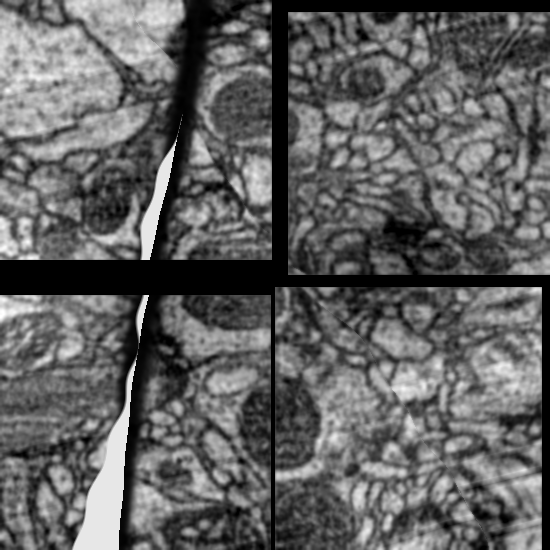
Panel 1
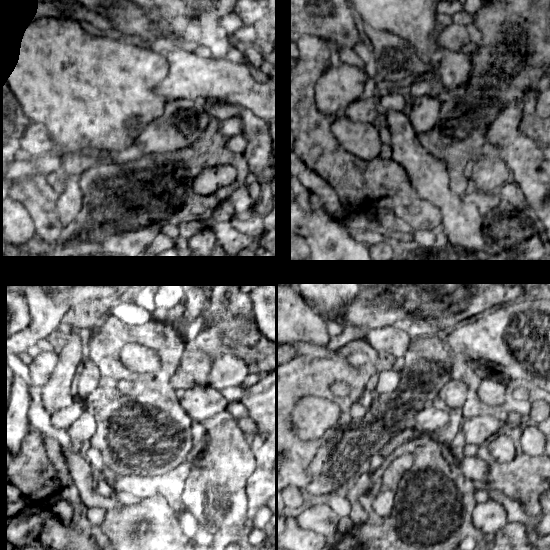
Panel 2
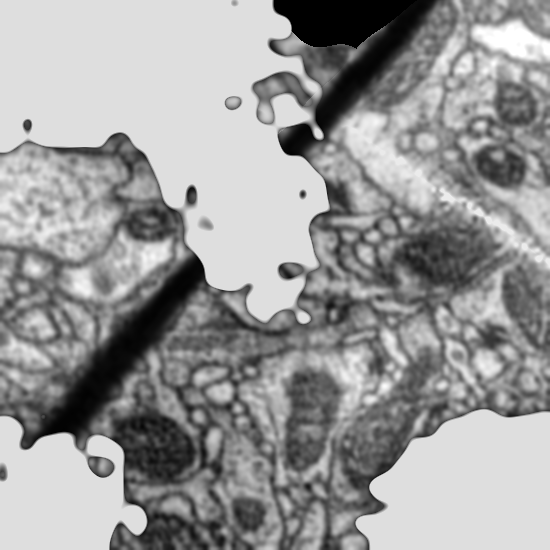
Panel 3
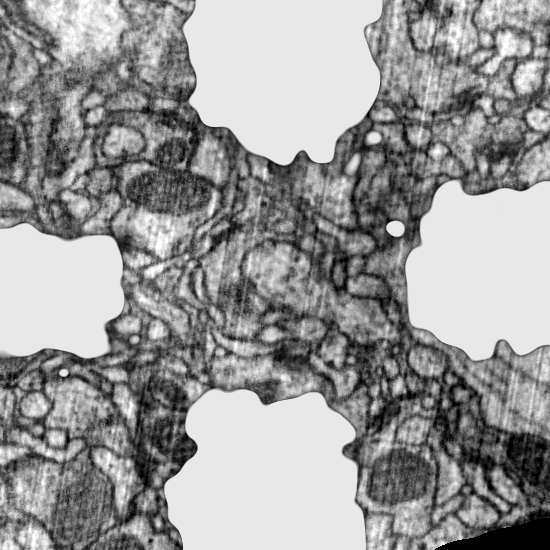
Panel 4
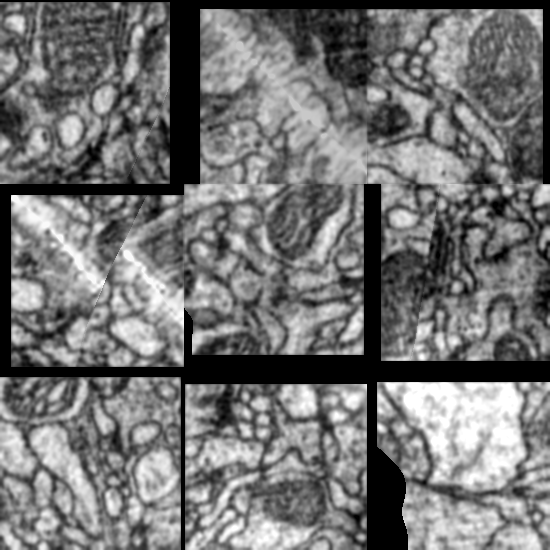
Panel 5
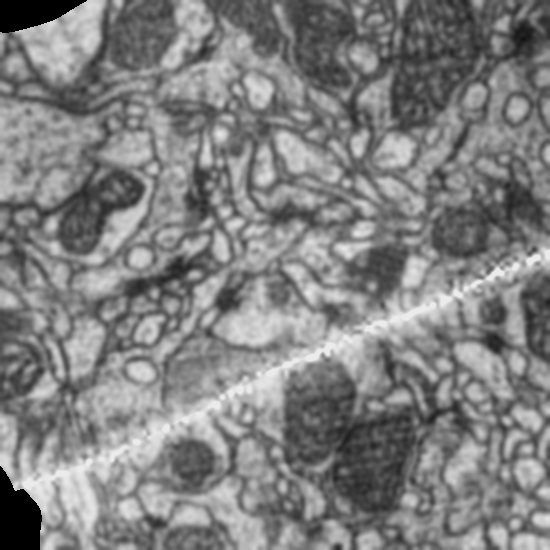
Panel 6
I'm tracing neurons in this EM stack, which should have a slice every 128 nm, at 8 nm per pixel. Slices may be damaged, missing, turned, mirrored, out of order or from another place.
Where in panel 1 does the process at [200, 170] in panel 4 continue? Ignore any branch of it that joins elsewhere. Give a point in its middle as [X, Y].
[261, 184]

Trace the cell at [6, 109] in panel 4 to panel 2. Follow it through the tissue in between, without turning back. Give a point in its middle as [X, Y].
[36, 139]

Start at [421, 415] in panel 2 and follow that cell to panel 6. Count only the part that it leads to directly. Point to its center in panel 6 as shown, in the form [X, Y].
[476, 394]

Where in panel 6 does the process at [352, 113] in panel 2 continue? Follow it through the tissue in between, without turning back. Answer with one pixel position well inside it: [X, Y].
[319, 134]

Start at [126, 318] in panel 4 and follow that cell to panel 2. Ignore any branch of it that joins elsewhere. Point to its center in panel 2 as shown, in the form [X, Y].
[228, 370]

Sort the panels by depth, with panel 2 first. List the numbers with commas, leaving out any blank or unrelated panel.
2, 3, 6, 5, 1, 4

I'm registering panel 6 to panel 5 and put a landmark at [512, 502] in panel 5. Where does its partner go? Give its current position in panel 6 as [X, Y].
[104, 110]

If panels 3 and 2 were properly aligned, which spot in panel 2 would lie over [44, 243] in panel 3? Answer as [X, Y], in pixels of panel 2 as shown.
[61, 119]

